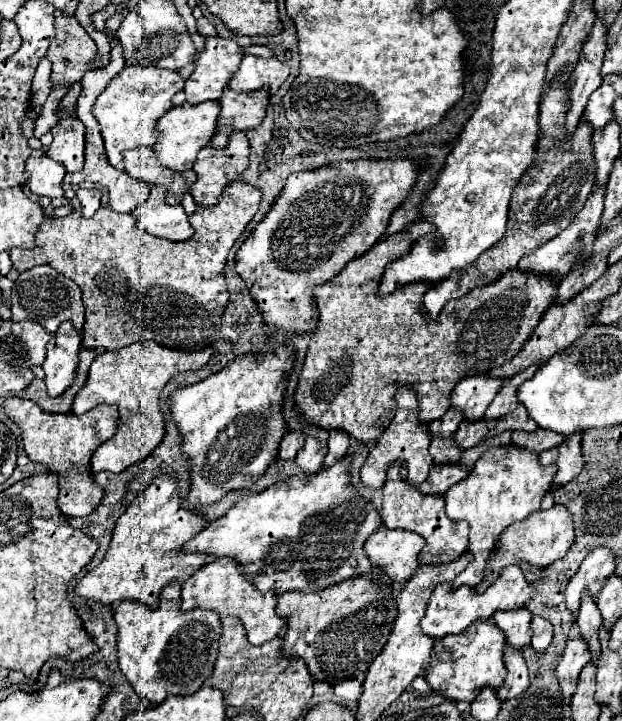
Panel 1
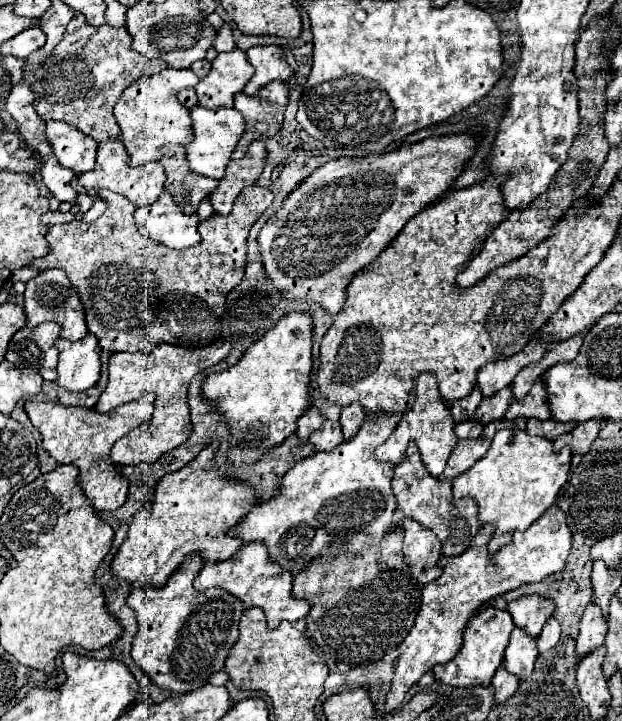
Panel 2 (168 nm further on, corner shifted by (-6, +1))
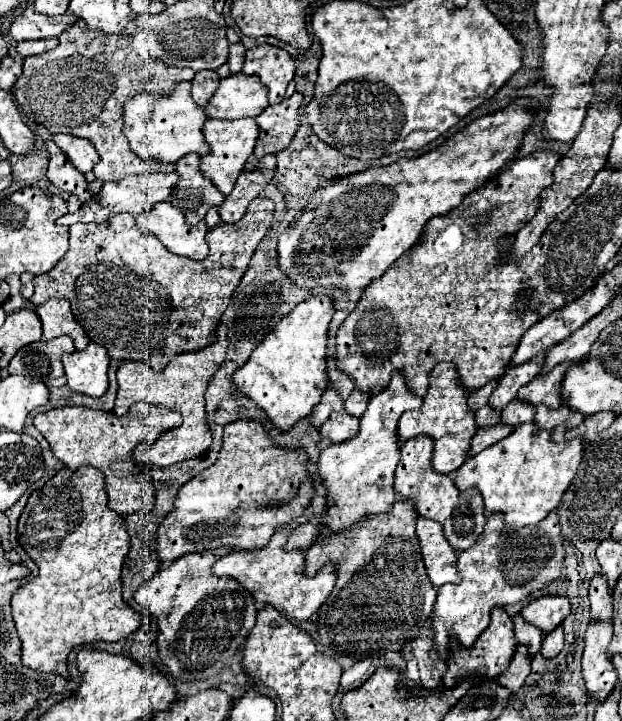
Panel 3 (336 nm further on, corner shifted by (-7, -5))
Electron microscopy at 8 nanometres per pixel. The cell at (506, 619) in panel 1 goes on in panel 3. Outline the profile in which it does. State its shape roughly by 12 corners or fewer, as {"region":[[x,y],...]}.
{"region":[[547,594],[519,616],[549,634],[569,616],[565,596]]}

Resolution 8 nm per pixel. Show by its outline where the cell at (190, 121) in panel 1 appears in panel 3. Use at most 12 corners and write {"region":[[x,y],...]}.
{"region":[[253,118],[205,120],[201,172],[227,196],[253,152]]}

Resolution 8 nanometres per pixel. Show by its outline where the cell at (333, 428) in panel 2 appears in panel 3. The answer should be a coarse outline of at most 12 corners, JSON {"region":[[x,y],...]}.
{"region":[[345,410],[329,416],[319,434],[339,444],[357,434],[359,418]]}

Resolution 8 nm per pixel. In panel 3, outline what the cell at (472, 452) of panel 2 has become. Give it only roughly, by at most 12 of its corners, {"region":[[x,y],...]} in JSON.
{"region":[[481,428],[471,440],[469,458],[509,436],[513,428]]}

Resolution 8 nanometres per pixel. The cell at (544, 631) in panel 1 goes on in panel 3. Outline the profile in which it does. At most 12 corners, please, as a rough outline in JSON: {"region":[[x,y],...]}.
{"region":[[557,626],[545,636],[541,654],[553,658],[563,648],[563,630]]}

